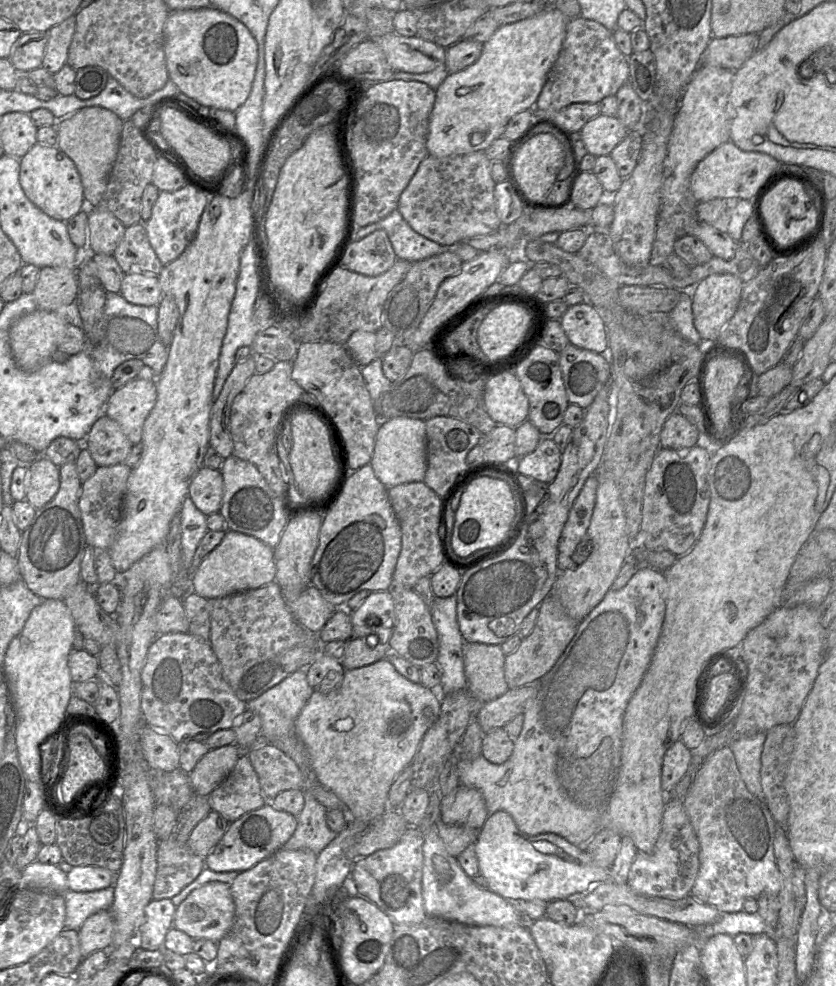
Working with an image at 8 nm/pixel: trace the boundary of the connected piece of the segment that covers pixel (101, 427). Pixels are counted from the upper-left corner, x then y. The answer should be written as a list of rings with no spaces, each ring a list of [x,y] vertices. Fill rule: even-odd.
[[[106,414],[93,424],[82,444],[98,467],[123,463],[133,446],[120,425]]]

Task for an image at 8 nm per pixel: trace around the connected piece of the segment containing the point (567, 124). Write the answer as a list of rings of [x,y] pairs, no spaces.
[[[572,103],[559,111],[535,112],[534,118],[545,118],[559,124],[571,133],[580,131],[582,127],[590,120],[600,114],[598,103]]]

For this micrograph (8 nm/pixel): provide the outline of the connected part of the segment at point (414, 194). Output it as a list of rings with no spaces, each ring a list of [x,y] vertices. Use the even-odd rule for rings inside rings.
[[[485,151],[441,158],[428,155],[402,192],[397,210],[413,230],[446,247],[491,234],[503,226],[497,215],[491,163]]]

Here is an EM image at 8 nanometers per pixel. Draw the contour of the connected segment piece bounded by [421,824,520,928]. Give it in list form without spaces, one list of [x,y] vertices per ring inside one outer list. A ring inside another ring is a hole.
[[[436,824],[424,834],[421,892],[428,917],[437,917],[471,926],[513,928],[519,925],[520,913],[513,904],[490,890],[480,889],[446,850]]]

